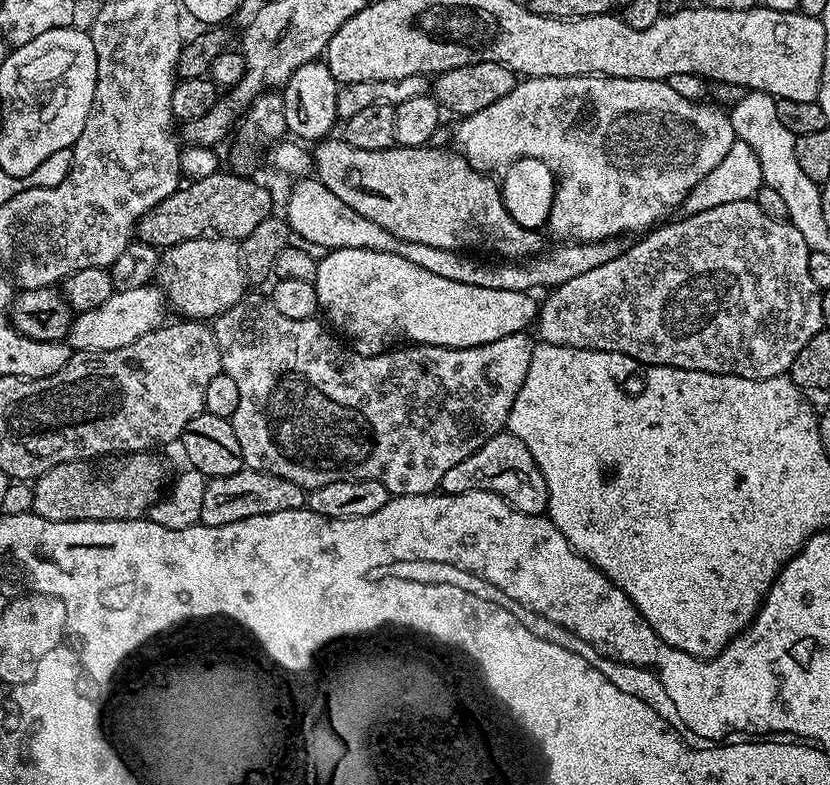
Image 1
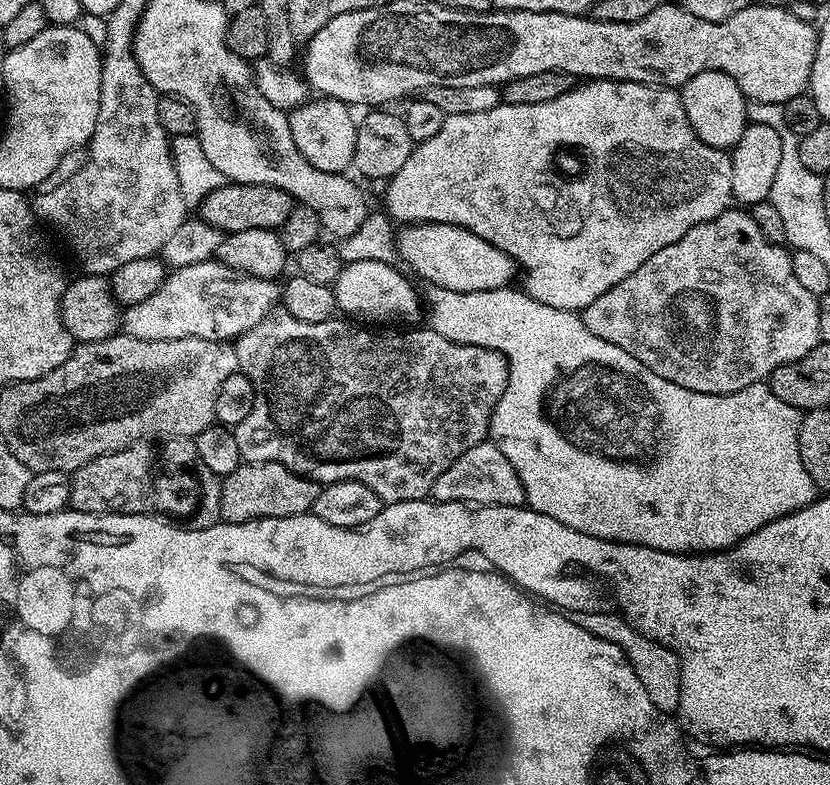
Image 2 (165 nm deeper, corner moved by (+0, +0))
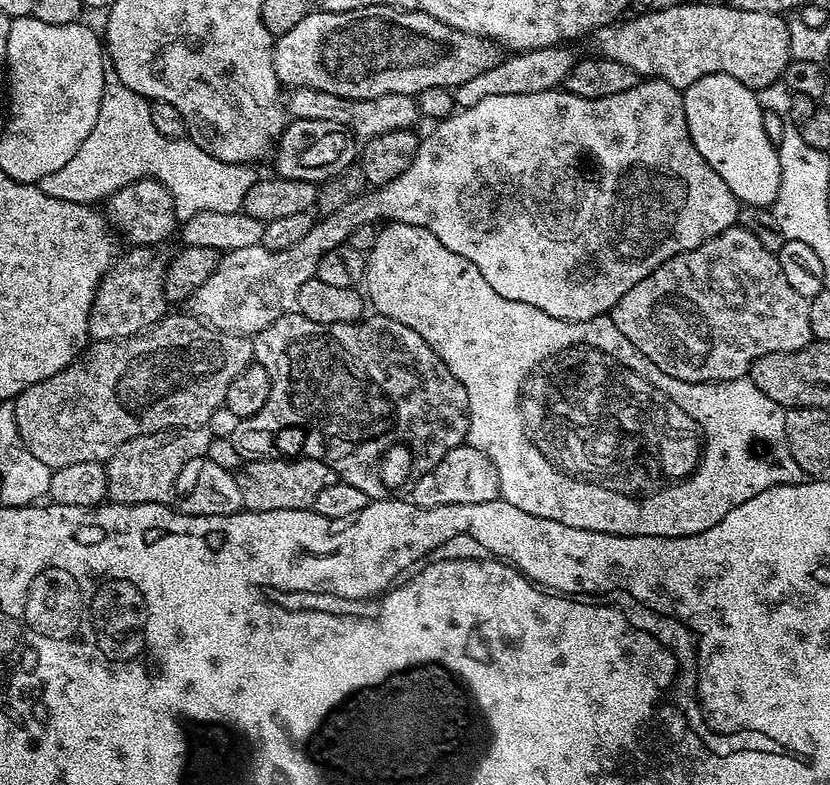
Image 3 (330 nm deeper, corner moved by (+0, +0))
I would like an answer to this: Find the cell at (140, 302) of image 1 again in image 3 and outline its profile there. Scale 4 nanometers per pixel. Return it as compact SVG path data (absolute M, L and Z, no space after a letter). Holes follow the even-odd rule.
M644 78L630 90L622 90L622 94L610 94L610 98L593 100L578 98L578 94L570 94L563 90L542 94L496 94L494 98L485 98L482 102L478 102L478 106L461 108L453 112L433 128L436 129L428 137L425 135L421 139L418 150L414 154L414 162L410 162L410 166L402 174L398 174L394 182L379 185L375 190L369 190L363 196L354 198L354 202L346 202L346 206L334 210L334 214L320 216L313 223L310 234L306 234L302 242L290 246L290 250L271 252L266 250L263 244L258 243L254 246L245 246L242 250L223 253L214 274L210 274L210 278L193 294L190 301L191 315L197 320L203 320L209 328L214 328L217 332L232 332L236 336L249 338L255 336L257 332L270 326L270 322L282 318L287 312L295 309L298 290L302 290L306 282L313 280L318 270L318 262L322 262L322 254L348 241L350 234L354 234L354 230L358 230L363 224L376 224L381 216L381 221L384 222L413 224L430 230L430 234L434 234L434 238L438 238L438 242L446 246L446 250L454 250L454 254L462 254L462 258L474 262L474 266L478 266L478 274L482 274L482 278L486 278L486 282L490 282L490 287L496 293L502 294L502 298L510 298L514 302L526 302L526 306L534 306L554 318L592 320L595 316L611 313L612 307L622 298L622 294L626 294L626 290L630 290L630 286L638 286L642 278L646 278L669 258L677 256L679 252L689 252L702 246L702 242L706 242L711 236L722 234L737 223L741 205L730 190L730 186L726 186L726 182L722 182L722 178L718 178L718 174L714 174L712 167L704 161L702 154L698 154L690 138L690 130L686 126L686 110L681 89L659 78ZM558 164L560 164L560 174L570 176L566 180L572 180L574 170L580 176L578 182L564 182L568 186L568 192L562 194L558 194L558 184L560 184Z

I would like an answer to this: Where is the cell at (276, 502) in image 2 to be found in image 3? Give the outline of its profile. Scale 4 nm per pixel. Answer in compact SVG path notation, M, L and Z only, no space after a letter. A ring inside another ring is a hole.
M252 458L241 463L236 477L238 487L242 489L244 507L250 512L311 509L314 498L318 498L318 493L338 480L335 470L326 462L303 458L278 460Z

